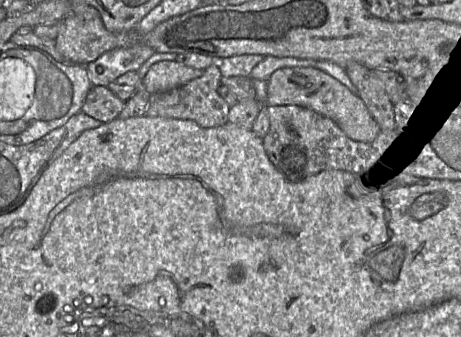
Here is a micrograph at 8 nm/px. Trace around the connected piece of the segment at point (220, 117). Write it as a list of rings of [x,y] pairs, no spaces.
[[[211,65],[203,70],[203,74],[188,83],[167,92],[149,96],[145,116],[191,120],[202,128],[219,127],[228,122],[230,107],[218,94],[222,75],[219,69]]]

